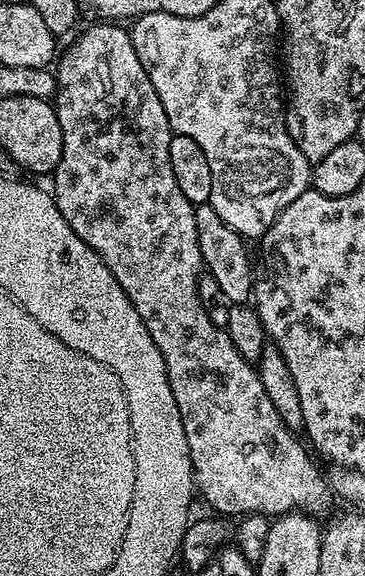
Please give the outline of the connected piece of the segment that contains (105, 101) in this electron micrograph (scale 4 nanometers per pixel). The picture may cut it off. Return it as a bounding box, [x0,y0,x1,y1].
[51,20,335,516]

